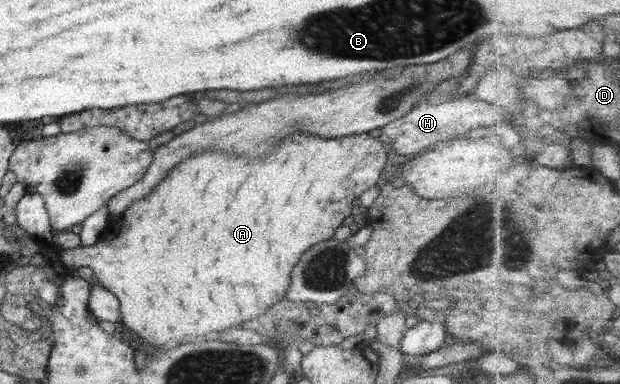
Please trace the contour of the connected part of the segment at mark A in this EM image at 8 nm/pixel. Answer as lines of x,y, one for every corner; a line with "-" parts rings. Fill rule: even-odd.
365,132
333,139
323,139
310,133
292,133
284,137
271,153
265,155
265,159
257,159
257,163
255,159
241,159
240,155
224,155
218,149
204,149
201,153
196,153
193,157
179,162
179,165
176,165
167,174
167,177
164,177
159,185
151,190
151,193
131,202
129,208
113,217
95,244
87,247
61,249
59,260
67,269
73,271
81,267
91,269
95,283
110,291
118,299
119,323
125,325
129,335
137,337
139,342
150,345
153,349
161,350
161,347
165,343
169,344
169,341
179,343
183,341
183,337
201,337
211,331
223,332
229,327
250,325
251,321
265,314
274,303
285,300
290,284
290,273
295,264
299,262
299,258
312,245
331,238
337,227
348,222
352,208
351,202
378,183
381,169
385,165
385,146
386,144
380,139
371,138

